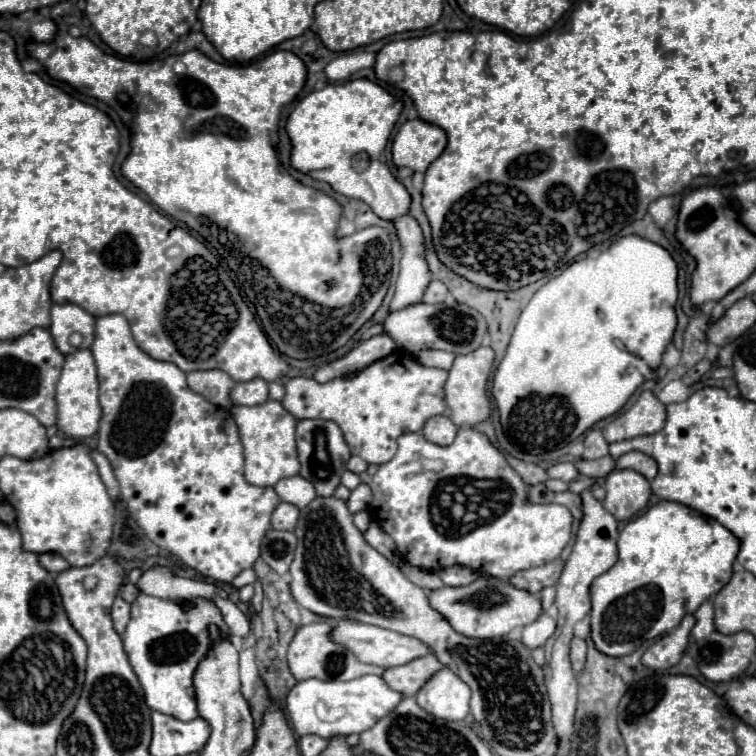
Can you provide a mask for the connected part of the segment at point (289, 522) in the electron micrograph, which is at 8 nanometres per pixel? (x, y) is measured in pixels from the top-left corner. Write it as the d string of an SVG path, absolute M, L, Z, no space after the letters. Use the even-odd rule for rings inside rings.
M280 502L272 514L272 528L274 530L294 530L298 520L298 508L294 504Z

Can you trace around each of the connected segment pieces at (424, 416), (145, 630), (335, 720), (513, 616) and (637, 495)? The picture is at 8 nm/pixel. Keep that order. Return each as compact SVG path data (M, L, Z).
M396 350L388 354L386 358L376 360L368 368L334 378L326 384L318 384L312 378L292 378L286 382L286 396L282 404L294 418L304 420L304 418L322 418L322 420L332 420L342 428L344 440L354 456L364 458L368 464L384 464L396 454L396 440L406 434L406 432L418 432L422 430L424 422L436 414L446 412L446 402L444 402L444 382L446 382L446 370L440 368L426 368L414 360L412 354L404 350Z
M140 594L132 602L132 618L122 634L124 652L142 684L146 704L162 714L182 722L198 718L196 698L192 688L192 672L210 648L208 624L216 624L226 634L226 624L220 610L208 600L194 600L194 608L182 610L182 602L160 600Z
M360 676L350 682L322 682L322 680L302 680L286 696L286 710L292 720L294 732L302 738L316 734L322 738L360 734L374 726L378 718L386 716L400 702L402 694L390 690L380 676Z
M480 576L468 586L460 586L460 588L444 586L440 590L430 592L430 606L442 612L448 618L448 622L454 626L454 630L472 638L504 636L518 626L532 624L542 614L542 602L538 596L530 594L528 590L512 586L508 580L498 580L488 576Z
M614 470L604 482L604 508L618 520L636 516L650 500L650 482L634 470Z

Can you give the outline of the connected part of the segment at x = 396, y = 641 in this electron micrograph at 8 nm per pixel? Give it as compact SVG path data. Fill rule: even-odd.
M342 618L342 620L338 620L334 624L334 628L330 632L330 638L332 638L332 642L346 646L360 662L382 666L382 668L400 666L400 664L406 664L406 662L410 662L410 660L414 660L418 656L428 654L428 648L422 646L422 642L418 642L416 638L398 634L394 630L386 630L386 628L380 628L380 626L352 622L352 620L346 620L346 618Z

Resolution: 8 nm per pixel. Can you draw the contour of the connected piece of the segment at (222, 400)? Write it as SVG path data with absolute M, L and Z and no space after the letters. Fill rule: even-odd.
M204 370L204 372L188 372L188 386L204 396L208 402L220 406L220 408L232 408L230 402L230 386L234 386L234 380L222 372L222 370Z

